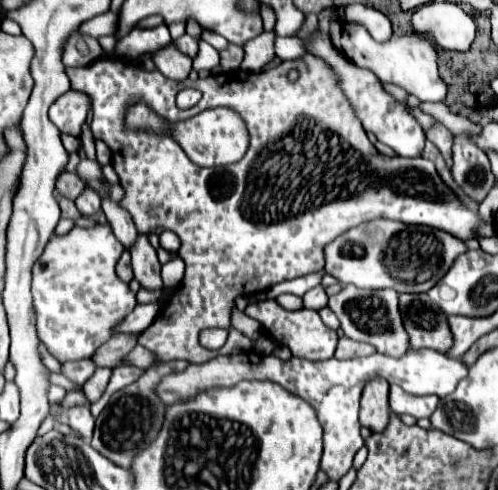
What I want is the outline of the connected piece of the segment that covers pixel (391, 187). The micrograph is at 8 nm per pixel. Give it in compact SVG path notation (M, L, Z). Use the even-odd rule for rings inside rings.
M303 55L293 61L281 61L269 73L251 73L237 69L227 71L225 77L223 73L219 73L198 78L197 81L171 81L159 71L147 73L131 61L113 57L103 57L87 67L66 68L65 71L71 79L71 87L87 93L93 99L93 137L109 145L113 169L119 175L121 187L125 189L119 205L131 215L139 233L149 233L151 229L163 227L175 231L181 239L179 257L185 261L181 291L177 291L173 299L165 303L153 325L147 327L147 331L143 331L139 337L139 343L155 355L153 365L161 365L173 359L185 359L187 363L199 365L207 363L207 359L215 359L215 355L235 355L235 351L251 351L253 341L229 327L229 315L235 307L235 297L253 295L269 285L309 273L319 273L325 265L323 247L351 227L357 227L359 223L383 217L401 223L443 229L457 239L475 237L473 231L481 217L459 203L459 199L439 179L435 165L421 157L403 159L381 155L369 141L347 97L341 93L339 87L335 87L335 77L329 67L313 55ZM291 67L299 67L299 79L295 83L287 81L287 71ZM185 87L195 87L203 93L201 101L187 111L175 105L175 95ZM131 95L139 95L151 109L161 109L161 115L169 121L183 121L197 115L201 109L227 105L245 119L251 135L251 145L245 157L233 165L215 169L197 167L185 155L179 143L175 143L167 135L123 131L125 107L127 103L131 103ZM211 327L229 329L227 343L219 351L209 351L199 345L199 333Z

